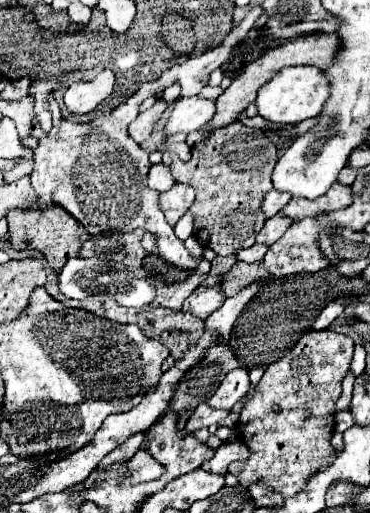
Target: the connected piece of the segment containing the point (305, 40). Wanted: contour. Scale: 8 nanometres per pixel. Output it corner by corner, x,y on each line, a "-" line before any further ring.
304,35
304,37
298,37
298,39
292,39
284,45
278,45
278,47
272,47
272,49
266,49
262,53
262,57
250,61
232,81
232,85
218,97
218,111
214,115
214,119
208,123
212,129
220,129
232,121
236,121
238,113
244,111
258,95
258,89
268,83
280,69
284,67
292,67
292,65
312,65
312,67
318,67
318,69
326,69
328,63
332,63
332,57
336,57
338,53
338,47
340,47
340,41
336,35

